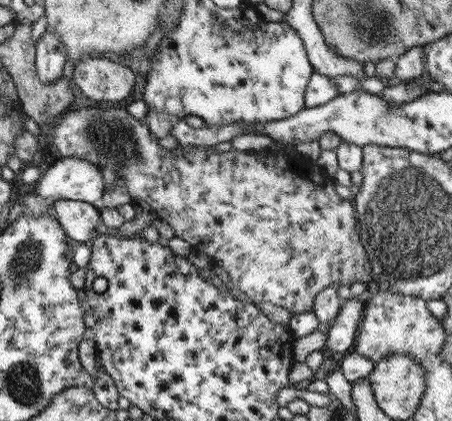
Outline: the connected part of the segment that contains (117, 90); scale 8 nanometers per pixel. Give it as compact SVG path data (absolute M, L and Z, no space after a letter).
M87 57L75 62L71 79L88 99L120 101L130 93L134 77L136 74L120 62Z

